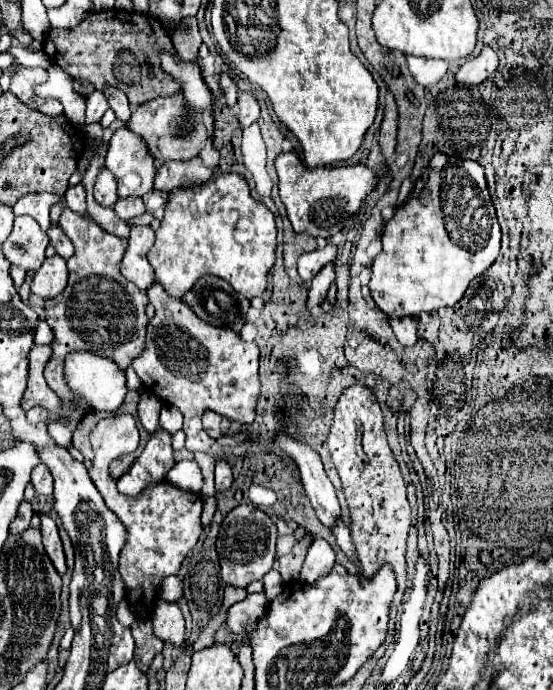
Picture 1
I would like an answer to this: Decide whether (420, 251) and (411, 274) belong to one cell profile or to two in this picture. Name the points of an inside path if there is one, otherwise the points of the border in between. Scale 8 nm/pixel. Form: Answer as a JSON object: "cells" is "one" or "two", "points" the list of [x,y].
{"cells":"one","points":[[415,263]]}

